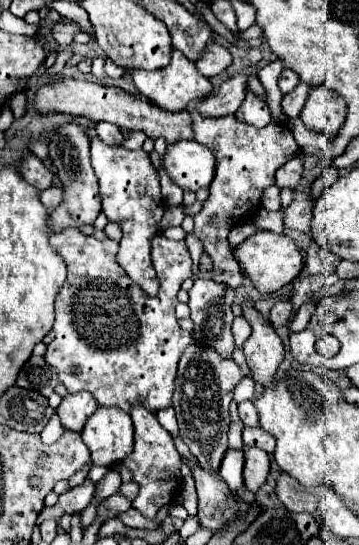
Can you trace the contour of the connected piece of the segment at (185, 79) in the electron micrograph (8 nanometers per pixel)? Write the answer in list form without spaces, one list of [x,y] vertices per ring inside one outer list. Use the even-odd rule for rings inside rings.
[[[171,51],[171,61],[167,67],[163,69],[155,69],[155,71],[143,71],[143,69],[131,69],[131,77],[135,87],[157,107],[165,109],[165,111],[183,111],[187,105],[207,97],[213,91],[213,85],[207,77],[203,77],[201,73],[197,73],[195,63],[189,61],[187,57],[183,57],[183,53],[179,51]]]

